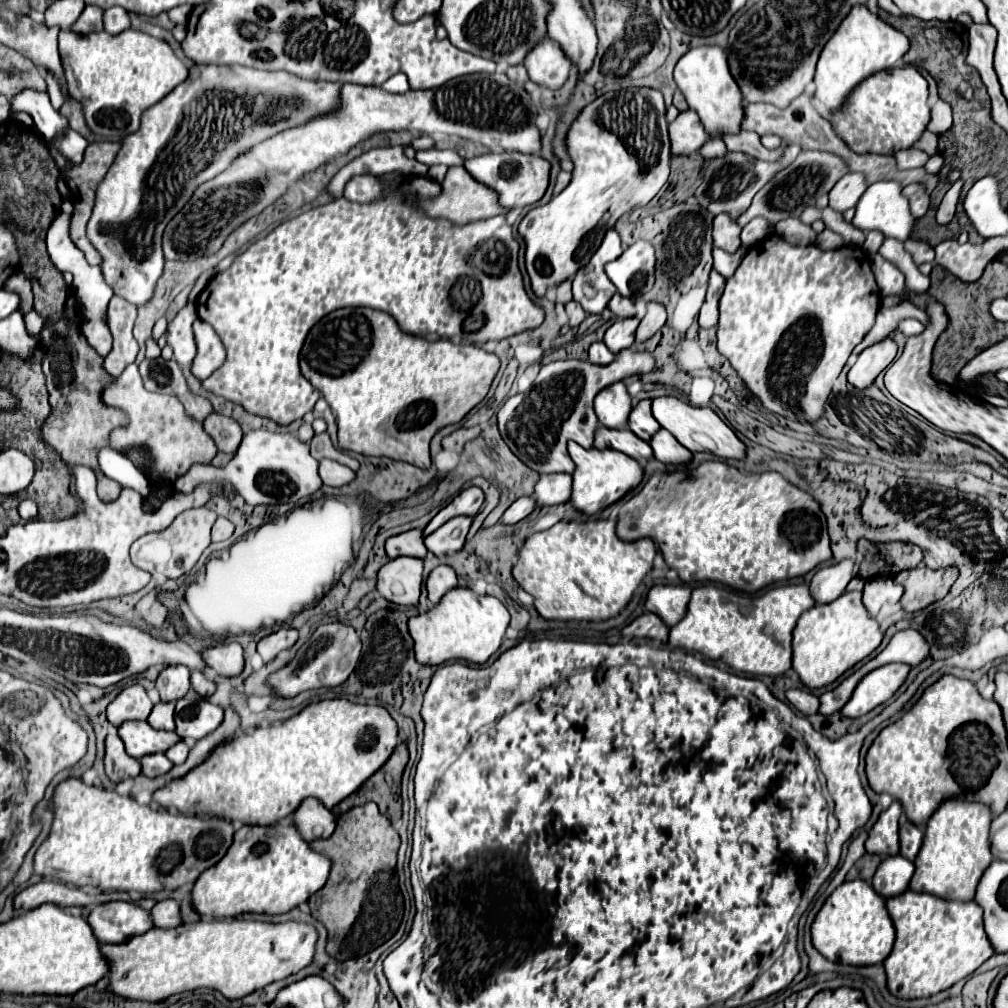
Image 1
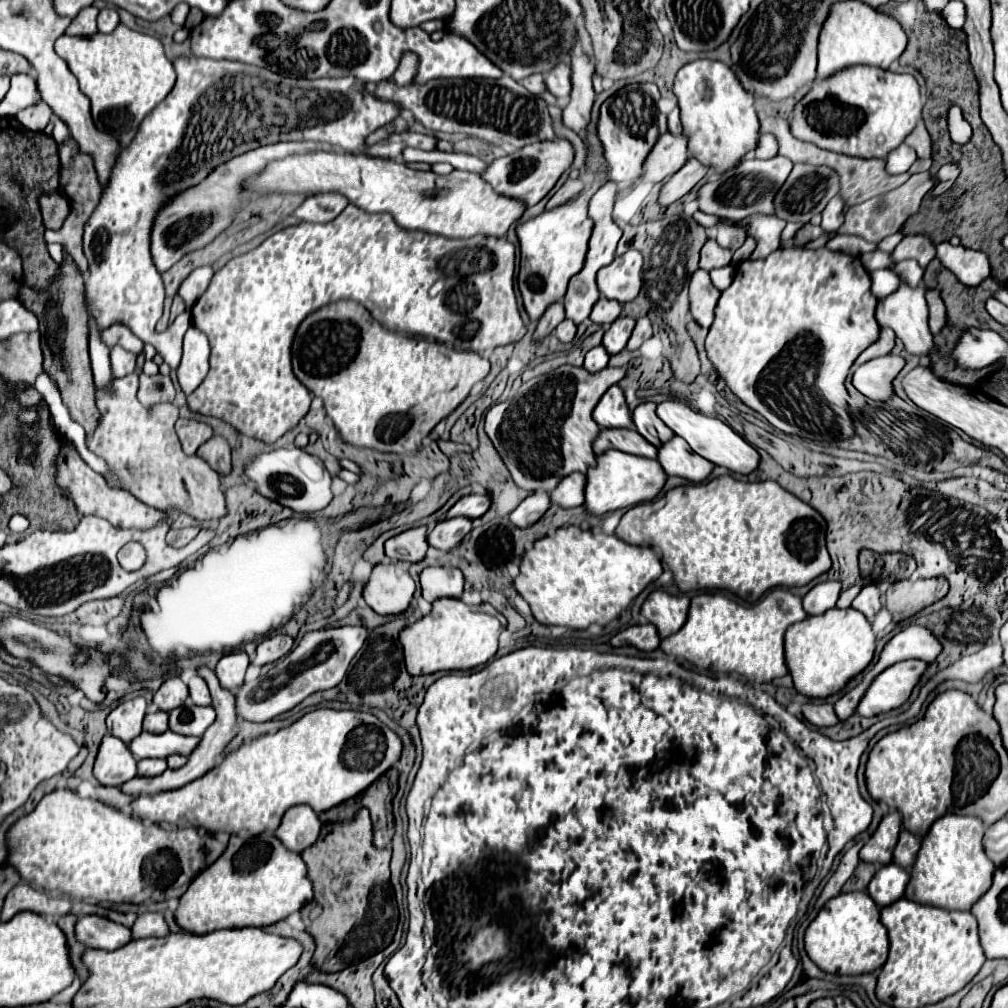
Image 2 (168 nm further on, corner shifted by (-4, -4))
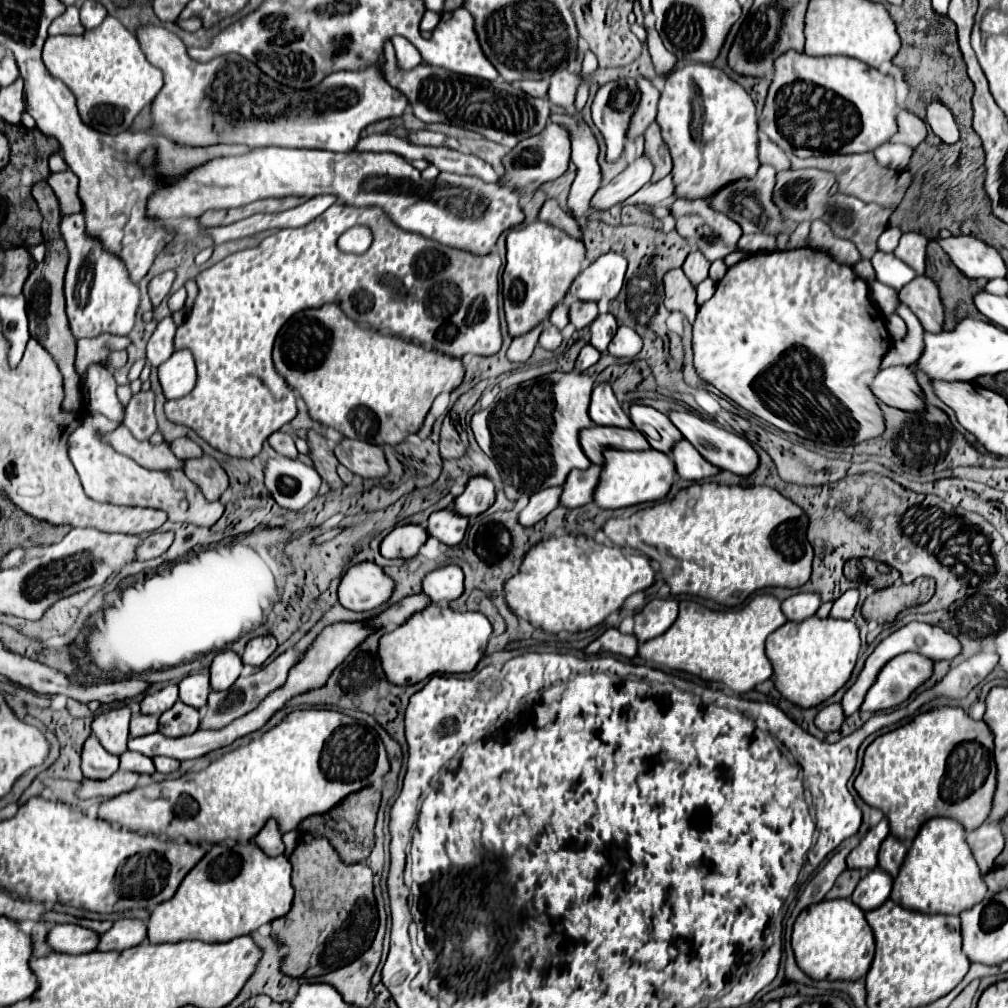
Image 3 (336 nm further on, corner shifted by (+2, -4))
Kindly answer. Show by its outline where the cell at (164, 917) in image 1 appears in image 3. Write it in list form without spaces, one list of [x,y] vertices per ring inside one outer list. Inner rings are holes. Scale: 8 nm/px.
[[[120,919],[100,935],[96,951],[124,951],[146,939],[146,923],[138,919]]]

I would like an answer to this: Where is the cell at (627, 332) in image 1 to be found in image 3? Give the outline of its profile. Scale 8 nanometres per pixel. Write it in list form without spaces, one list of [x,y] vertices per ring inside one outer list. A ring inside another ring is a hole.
[[[600,313],[600,315],[590,323],[590,335],[592,335],[590,343],[592,343],[600,353],[604,353],[606,347],[608,347],[608,343],[612,341],[616,329],[618,329],[618,323],[616,323],[614,315],[612,315],[612,313]]]

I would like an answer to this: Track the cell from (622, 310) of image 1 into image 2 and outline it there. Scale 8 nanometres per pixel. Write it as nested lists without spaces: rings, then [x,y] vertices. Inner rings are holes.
[[[602,297],[602,301],[598,301],[592,309],[592,321],[598,323],[598,325],[610,325],[614,323],[622,313],[622,307],[618,301],[612,301],[612,299],[606,299]]]

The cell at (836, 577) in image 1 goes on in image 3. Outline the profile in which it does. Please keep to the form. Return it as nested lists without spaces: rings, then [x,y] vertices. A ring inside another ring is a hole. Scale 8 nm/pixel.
[[[798,593],[782,601],[782,613],[788,621],[804,621],[818,611],[820,603],[818,593]]]

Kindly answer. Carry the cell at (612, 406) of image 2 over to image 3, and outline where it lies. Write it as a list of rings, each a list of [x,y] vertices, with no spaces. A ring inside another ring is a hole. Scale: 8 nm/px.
[[[600,383],[592,389],[590,417],[596,425],[610,425],[610,427],[624,427],[624,429],[634,427],[630,417],[620,407],[610,383]]]

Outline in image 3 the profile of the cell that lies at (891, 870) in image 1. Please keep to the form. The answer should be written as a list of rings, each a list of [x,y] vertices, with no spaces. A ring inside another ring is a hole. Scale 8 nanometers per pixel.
[[[876,867],[860,879],[860,883],[856,885],[850,899],[862,911],[870,911],[870,909],[876,909],[878,905],[882,905],[890,897],[890,891],[892,891],[892,877]]]

